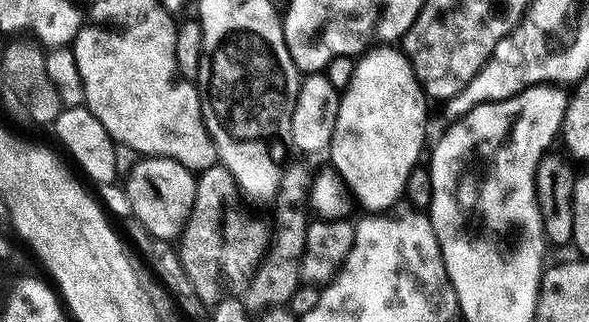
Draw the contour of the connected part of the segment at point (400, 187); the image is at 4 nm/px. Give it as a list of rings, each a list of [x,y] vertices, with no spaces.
[[[394,44],[370,47],[355,61],[352,80],[338,99],[336,132],[332,132],[328,151],[329,165],[343,180],[351,199],[363,206],[366,212],[386,212],[399,205],[398,197],[406,194],[410,173],[419,165],[422,145],[428,135],[428,99],[414,75],[410,61]]]

